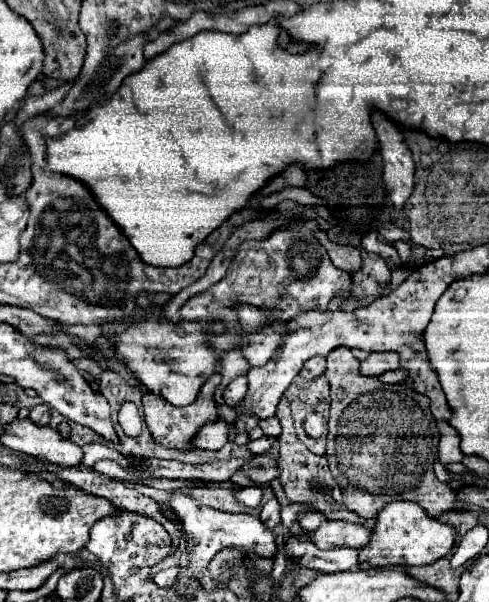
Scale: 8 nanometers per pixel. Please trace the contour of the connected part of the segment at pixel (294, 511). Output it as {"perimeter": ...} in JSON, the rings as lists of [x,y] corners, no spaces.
{"perimeter":[[[290,504],[290,506],[282,506],[282,526],[290,528],[294,522],[298,522],[298,516],[304,512],[316,512],[312,504]]]}

